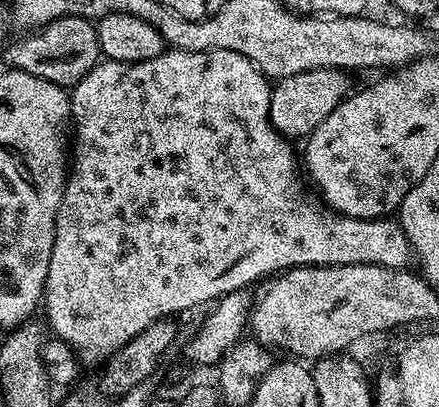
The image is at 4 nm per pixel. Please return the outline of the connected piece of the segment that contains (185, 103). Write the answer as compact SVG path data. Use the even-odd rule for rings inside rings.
M167 49L163 51L160 57L152 57L148 61L140 61L139 63L100 61L81 81L74 84L72 90L69 92L70 117L72 120L72 162L68 167L66 187L62 191L60 209L56 213L54 244L52 245L52 257L48 261L48 277L46 278L46 290L44 292L44 311L46 307L46 316L44 316L44 319L48 324L49 330L57 338L64 340L69 347L74 348L79 360L99 359L99 361L105 361L111 355L115 355L121 347L128 345L128 341L132 341L132 337L136 337L136 333L140 333L145 327L152 325L152 321L173 316L175 314L173 311L190 311L193 307L202 306L202 308L205 308L207 305L221 299L223 295L249 288L251 286L249 283L256 282L255 284L257 284L259 281L265 280L267 277L273 277L291 267L339 267L340 265L367 263L368 265L380 265L381 267L405 268L409 264L406 262L411 262L412 252L410 242L404 233L402 224L398 222L397 218L383 217L377 221L353 219L347 215L340 215L337 211L331 211L329 207L323 205L317 198L314 200L312 196L306 195L301 181L298 180L298 171L300 175L300 159L299 156L298 159L294 156L294 147L290 144L293 142L289 138L283 137L270 120L271 90L271 80L263 75L262 70L252 61L248 61L248 57L244 57L240 53L232 53L232 49L212 49L211 51L176 51Z

